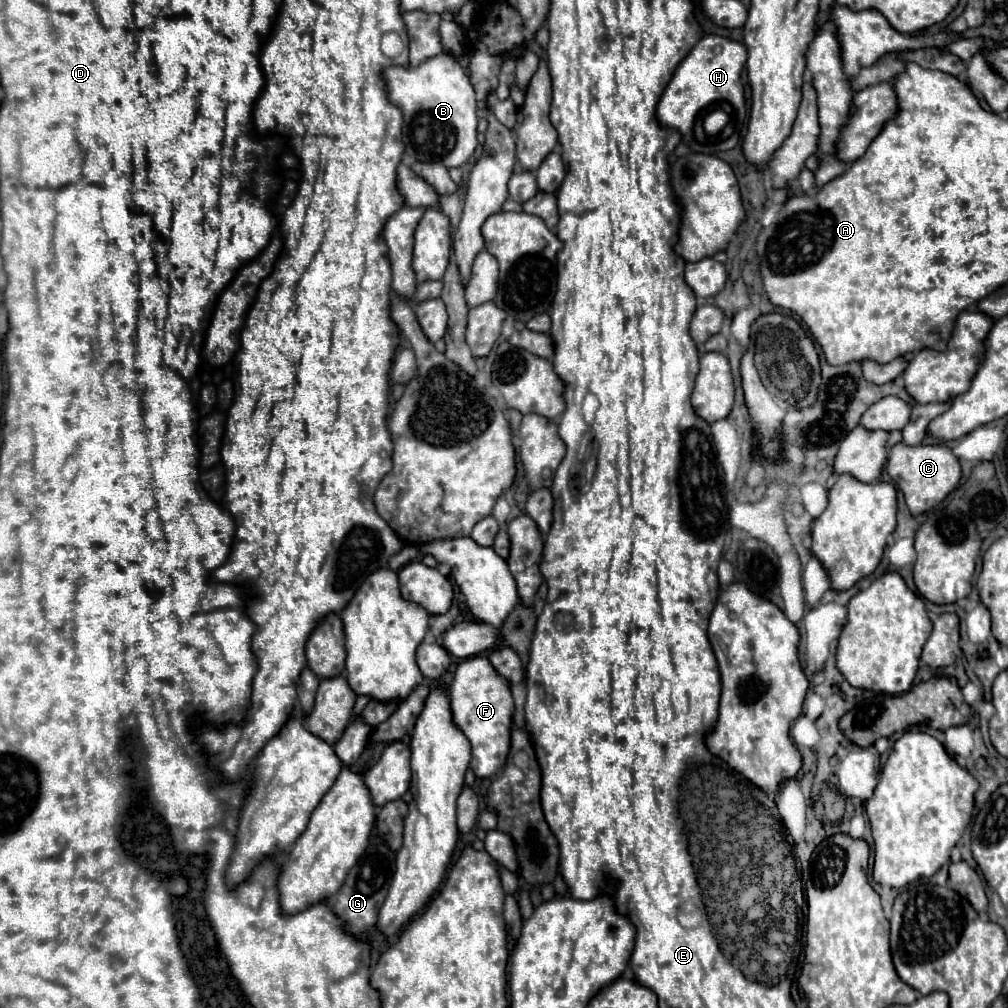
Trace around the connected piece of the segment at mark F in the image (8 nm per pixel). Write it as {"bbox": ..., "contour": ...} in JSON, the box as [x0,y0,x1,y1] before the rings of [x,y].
{"bbox":[450,657,514,777],"contour":[[[470,657],[464,659],[450,683],[450,709],[454,715],[454,723],[462,729],[462,733],[472,743],[472,761],[476,777],[492,777],[506,763],[510,751],[510,735],[512,735],[512,715],[514,701],[510,693],[510,683],[492,667],[488,657]]]}

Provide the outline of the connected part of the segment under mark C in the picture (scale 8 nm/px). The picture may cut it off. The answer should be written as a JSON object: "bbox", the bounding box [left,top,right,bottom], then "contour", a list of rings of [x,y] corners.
{"bbox":[888,443,962,515],"contour":[[[896,443],[890,449],[890,455],[888,455],[888,475],[902,489],[910,513],[918,515],[918,513],[924,513],[924,511],[932,509],[952,489],[958,487],[962,469],[960,469],[958,457],[946,445],[934,443],[934,445],[916,445],[916,447],[910,447],[910,445],[904,445],[904,443]]]}

